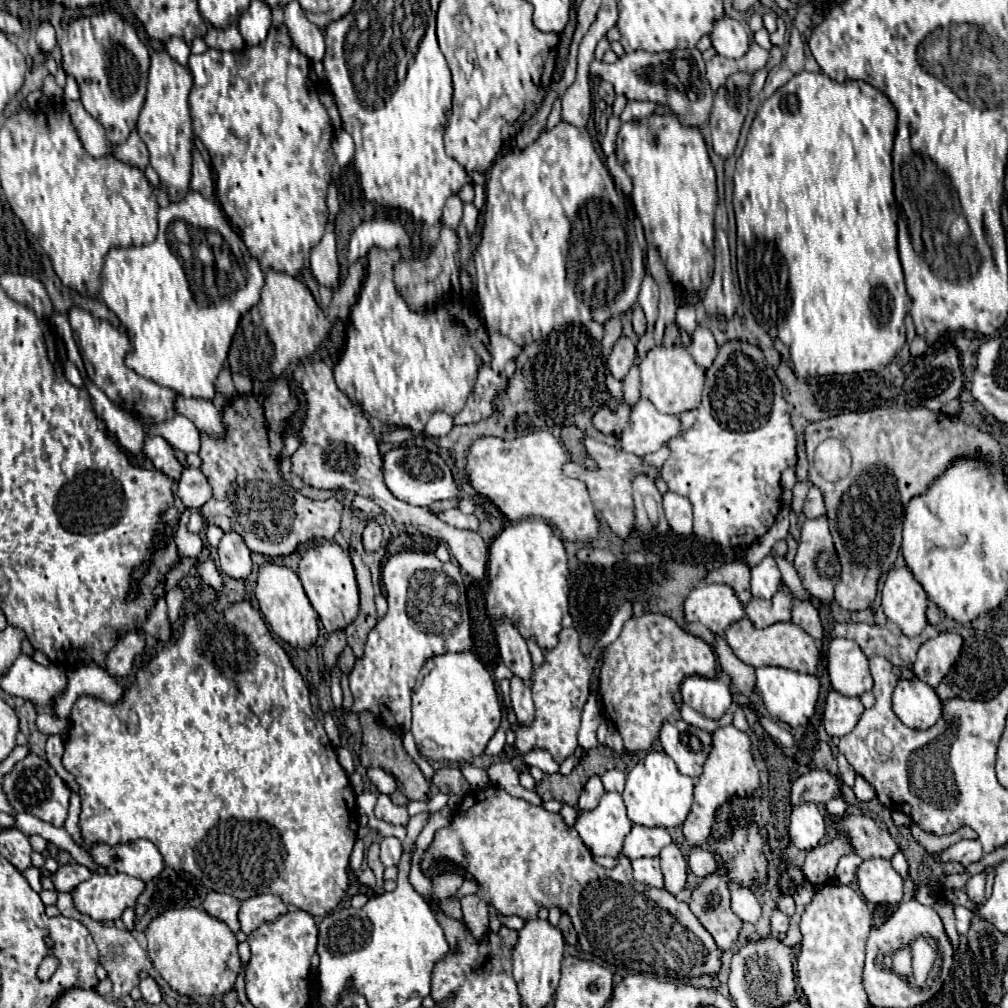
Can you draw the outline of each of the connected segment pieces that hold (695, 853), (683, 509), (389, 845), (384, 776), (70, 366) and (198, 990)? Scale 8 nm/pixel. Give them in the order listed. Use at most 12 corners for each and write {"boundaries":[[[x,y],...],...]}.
{"boundaries":[[[692,848],[688,866],[696,876],[718,870],[714,854],[706,848]],[[674,492],[662,496],[668,524],[692,534],[692,506]],[[396,836],[382,838],[380,860],[386,868],[396,866],[402,842]],[[368,768],[370,782],[382,794],[396,790],[394,778],[382,768]],[[69,360],[64,365],[66,378],[75,386],[83,387],[84,380]],[[200,908],[146,930],[148,954],[188,998],[234,988],[234,932]]]}

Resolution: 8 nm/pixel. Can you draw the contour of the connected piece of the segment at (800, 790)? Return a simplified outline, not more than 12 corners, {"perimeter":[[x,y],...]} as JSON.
{"perimeter":[[810,770],[792,784],[790,806],[838,796],[836,776]]}

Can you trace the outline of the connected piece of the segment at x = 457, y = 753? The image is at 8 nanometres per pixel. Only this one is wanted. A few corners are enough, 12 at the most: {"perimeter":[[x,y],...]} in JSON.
{"perimeter":[[430,658],[412,736],[434,762],[472,762],[500,724],[486,666]]}

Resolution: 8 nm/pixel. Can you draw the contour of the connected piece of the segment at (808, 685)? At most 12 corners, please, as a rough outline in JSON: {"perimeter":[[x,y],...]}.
{"perimeter":[[764,666],[756,690],[768,714],[792,728],[814,716],[812,674]]}

